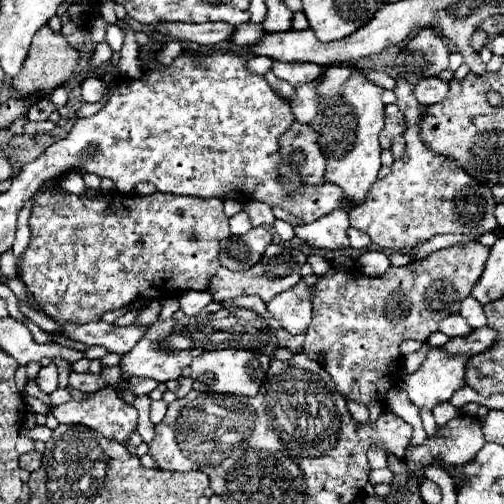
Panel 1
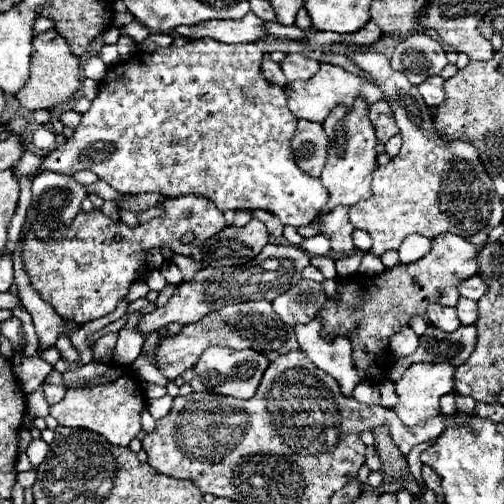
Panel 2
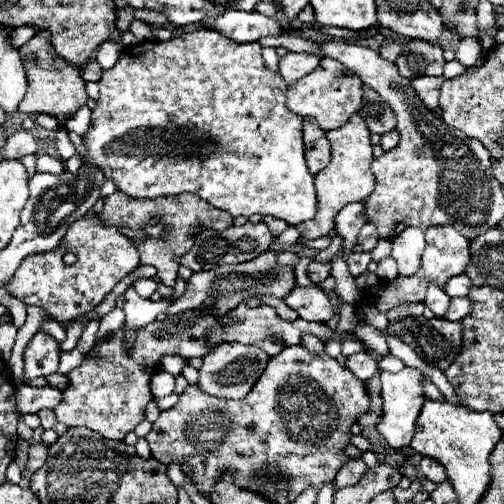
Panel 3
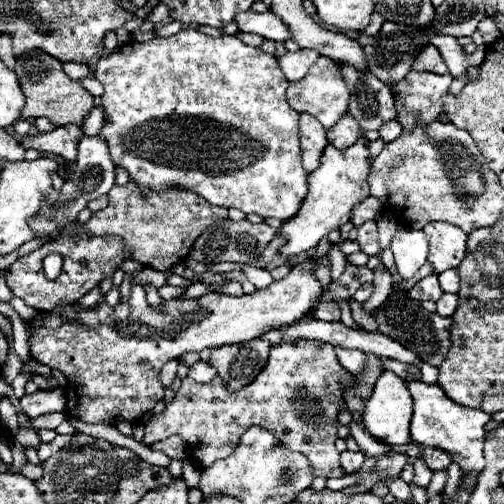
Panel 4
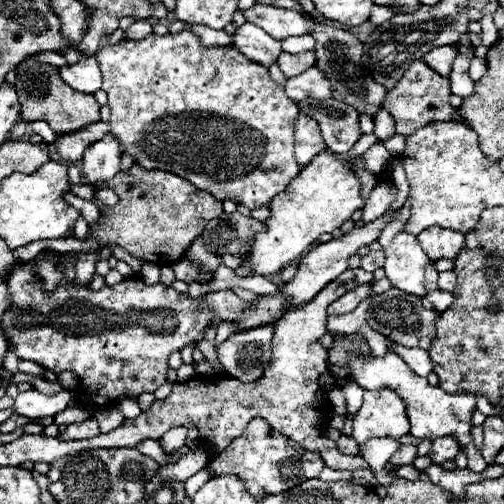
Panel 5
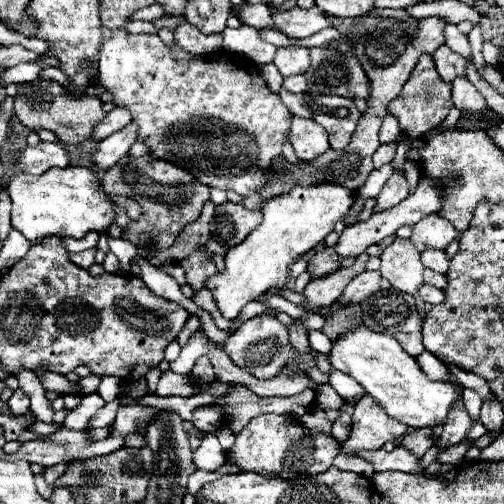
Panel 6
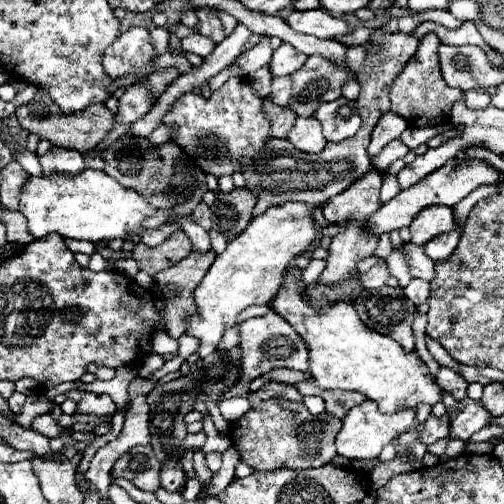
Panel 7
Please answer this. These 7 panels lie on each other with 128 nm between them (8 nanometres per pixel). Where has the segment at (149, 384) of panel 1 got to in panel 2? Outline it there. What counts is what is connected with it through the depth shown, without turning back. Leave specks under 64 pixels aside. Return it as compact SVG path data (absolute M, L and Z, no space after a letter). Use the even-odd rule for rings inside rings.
M130 372L120 374L116 380L98 384L98 386L84 386L84 388L70 388L62 402L50 406L50 416L58 420L60 426L68 428L86 428L102 434L110 444L128 446L132 438L142 430L140 412L146 406L144 390Z

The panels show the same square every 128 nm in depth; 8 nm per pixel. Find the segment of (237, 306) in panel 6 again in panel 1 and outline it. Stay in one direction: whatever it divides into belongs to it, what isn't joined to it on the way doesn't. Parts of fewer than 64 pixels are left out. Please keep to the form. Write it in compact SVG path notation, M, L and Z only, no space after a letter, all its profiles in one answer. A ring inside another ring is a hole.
M332 64L326 66L324 70L324 108L320 112L320 116L316 116L316 120L312 122L312 128L318 132L318 144L322 148L322 154L326 158L326 174L324 180L332 182L336 186L340 186L346 194L344 198L344 206L348 204L362 204L372 188L372 184L378 178L378 170L380 170L380 144L378 144L378 134L382 130L384 124L384 104L380 100L382 96L382 88L370 84L364 74L360 74L360 70L352 68L352 66L344 66L344 64Z

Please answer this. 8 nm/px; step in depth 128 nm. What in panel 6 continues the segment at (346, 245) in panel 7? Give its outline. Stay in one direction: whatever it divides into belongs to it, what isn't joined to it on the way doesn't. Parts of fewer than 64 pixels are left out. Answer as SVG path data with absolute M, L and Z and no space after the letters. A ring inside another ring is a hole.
M360 254L360 256L356 256L356 262L352 266L338 268L332 274L326 274L322 278L314 278L302 292L308 298L306 310L316 312L316 308L326 308L328 304L336 302L342 296L348 280L352 280L352 276L356 276L364 270L368 258L370 258L368 254Z

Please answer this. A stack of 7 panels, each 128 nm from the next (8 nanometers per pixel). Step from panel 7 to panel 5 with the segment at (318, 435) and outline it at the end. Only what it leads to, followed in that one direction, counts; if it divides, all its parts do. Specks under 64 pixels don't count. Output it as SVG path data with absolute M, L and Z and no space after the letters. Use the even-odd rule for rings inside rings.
M254 418L248 422L242 436L232 440L224 452L210 460L208 468L212 468L214 476L236 474L246 482L246 488L252 492L252 496L266 496L294 488L308 478L318 478L324 468L324 460L318 452L304 448L296 450L296 442L292 442L288 436L282 436L280 432L274 432L264 418Z

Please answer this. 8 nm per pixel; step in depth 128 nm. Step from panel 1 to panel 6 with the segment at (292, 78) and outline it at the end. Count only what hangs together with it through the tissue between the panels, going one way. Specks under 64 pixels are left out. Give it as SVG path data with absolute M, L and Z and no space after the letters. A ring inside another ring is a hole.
M282 46L274 58L276 68L282 76L304 74L308 70L308 48L302 46Z

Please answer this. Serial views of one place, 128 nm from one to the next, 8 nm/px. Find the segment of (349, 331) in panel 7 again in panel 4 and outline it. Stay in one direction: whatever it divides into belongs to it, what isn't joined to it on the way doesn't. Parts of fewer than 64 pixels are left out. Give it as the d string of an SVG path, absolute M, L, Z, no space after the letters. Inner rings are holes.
M404 378L404 380L414 400L414 414L412 414L412 426L410 426L412 440L424 446L448 450L448 454L452 454L452 460L460 464L464 474L482 472L485 467L484 454L482 454L484 436L486 436L484 424L490 420L490 414L456 404L436 384L430 386L414 378Z

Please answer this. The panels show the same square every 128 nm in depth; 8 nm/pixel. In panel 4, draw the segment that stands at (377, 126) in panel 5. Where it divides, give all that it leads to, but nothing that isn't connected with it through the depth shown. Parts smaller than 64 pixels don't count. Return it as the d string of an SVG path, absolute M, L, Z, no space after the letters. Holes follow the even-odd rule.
M390 120L390 122L386 122L378 132L380 132L380 138L388 144L388 142L392 142L392 140L396 140L396 138L400 136L402 128L400 128L400 124L398 124L396 120Z

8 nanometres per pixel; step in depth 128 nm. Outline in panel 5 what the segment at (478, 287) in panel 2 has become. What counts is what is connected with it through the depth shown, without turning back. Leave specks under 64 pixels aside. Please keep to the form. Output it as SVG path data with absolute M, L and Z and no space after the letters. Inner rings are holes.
M440 272L440 276L438 276L438 288L452 292L454 286L456 286L456 276L454 276L454 272Z

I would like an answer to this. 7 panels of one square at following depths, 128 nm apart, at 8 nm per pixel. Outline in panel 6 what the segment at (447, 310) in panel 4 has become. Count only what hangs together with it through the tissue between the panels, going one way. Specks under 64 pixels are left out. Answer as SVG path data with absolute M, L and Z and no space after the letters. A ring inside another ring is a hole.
M422 284L418 288L418 294L422 296L424 302L430 302L430 304L440 304L444 300L444 292L434 288L434 286L428 286L428 284Z

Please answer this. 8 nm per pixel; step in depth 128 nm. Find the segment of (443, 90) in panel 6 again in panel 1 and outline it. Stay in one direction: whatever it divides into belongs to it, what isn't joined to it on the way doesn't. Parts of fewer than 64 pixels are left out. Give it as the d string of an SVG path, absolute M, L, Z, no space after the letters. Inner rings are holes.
M442 78L420 80L420 84L414 86L414 96L422 106L432 106L436 102L442 102L446 94L448 94L448 82Z

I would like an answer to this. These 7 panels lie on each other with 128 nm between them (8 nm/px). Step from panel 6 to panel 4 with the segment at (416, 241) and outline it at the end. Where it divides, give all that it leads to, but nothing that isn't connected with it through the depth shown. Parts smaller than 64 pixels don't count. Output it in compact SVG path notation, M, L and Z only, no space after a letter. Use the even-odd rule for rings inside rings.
M432 222L422 232L430 242L428 262L436 274L460 266L466 254L466 232L448 222Z

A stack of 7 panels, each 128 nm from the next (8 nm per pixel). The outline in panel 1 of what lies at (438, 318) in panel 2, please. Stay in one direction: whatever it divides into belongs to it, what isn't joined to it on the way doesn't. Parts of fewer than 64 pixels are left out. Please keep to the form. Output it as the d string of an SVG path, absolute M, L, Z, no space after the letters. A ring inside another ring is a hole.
M448 314L448 316L444 316L438 326L440 326L438 330L444 332L446 336L450 336L450 338L452 336L464 336L464 334L468 334L472 330L460 314Z

